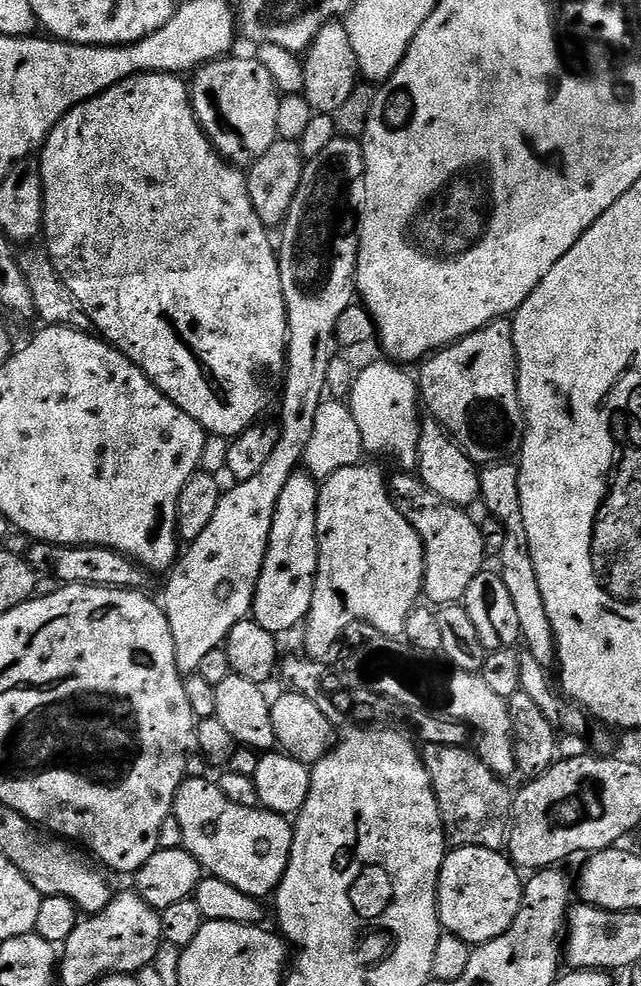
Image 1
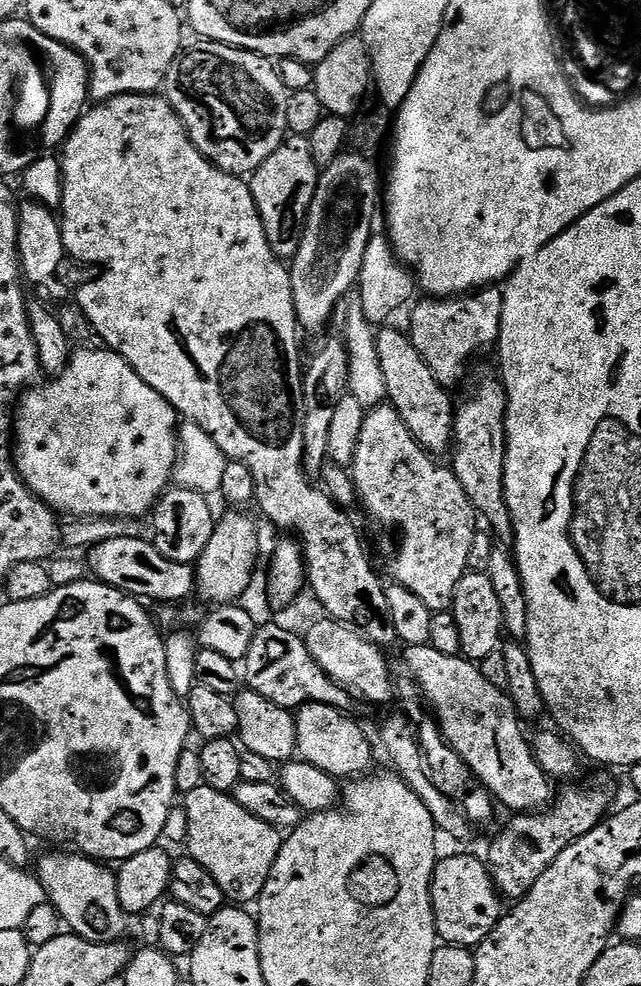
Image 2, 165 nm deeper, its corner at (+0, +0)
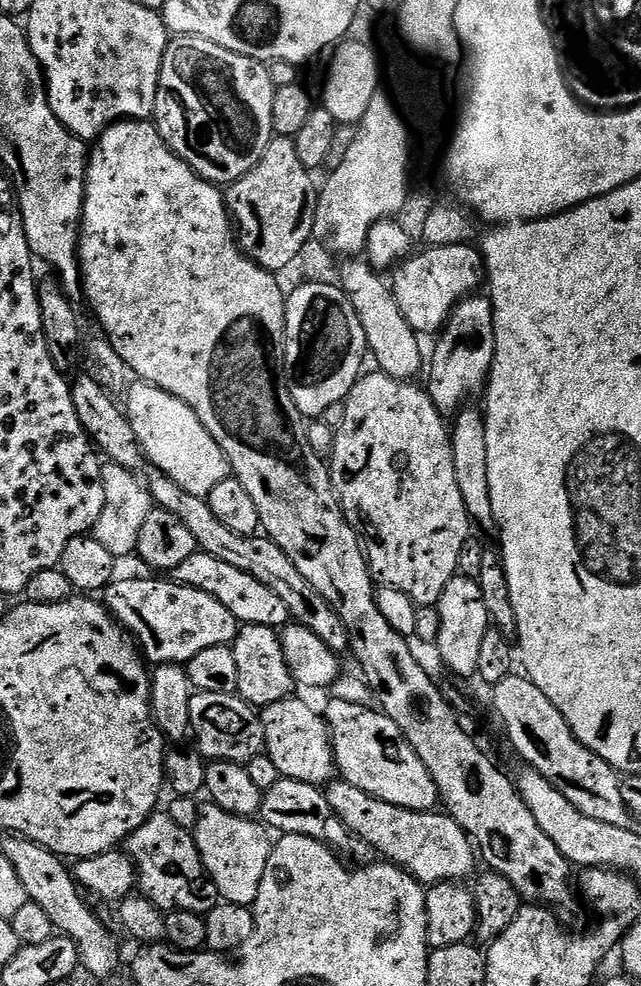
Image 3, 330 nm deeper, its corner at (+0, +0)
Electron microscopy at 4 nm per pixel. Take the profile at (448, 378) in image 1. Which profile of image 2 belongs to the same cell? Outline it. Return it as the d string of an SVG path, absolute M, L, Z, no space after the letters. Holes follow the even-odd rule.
M489 286L455 298L424 298L421 304L416 302L411 305L412 345L414 350L418 350L418 354L422 354L422 362L430 366L430 374L438 378L443 388L455 389L455 384L459 385L465 379L464 367L479 352L497 347L503 301L503 291L499 287Z

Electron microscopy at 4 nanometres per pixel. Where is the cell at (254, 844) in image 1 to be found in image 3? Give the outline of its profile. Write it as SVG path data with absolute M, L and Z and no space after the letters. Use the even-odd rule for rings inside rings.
M208 802L198 814L194 835L198 854L208 877L220 892L220 900L230 904L255 905L258 886L262 886L262 874L266 874L266 862L270 862L274 847L269 829L255 819L235 816Z

